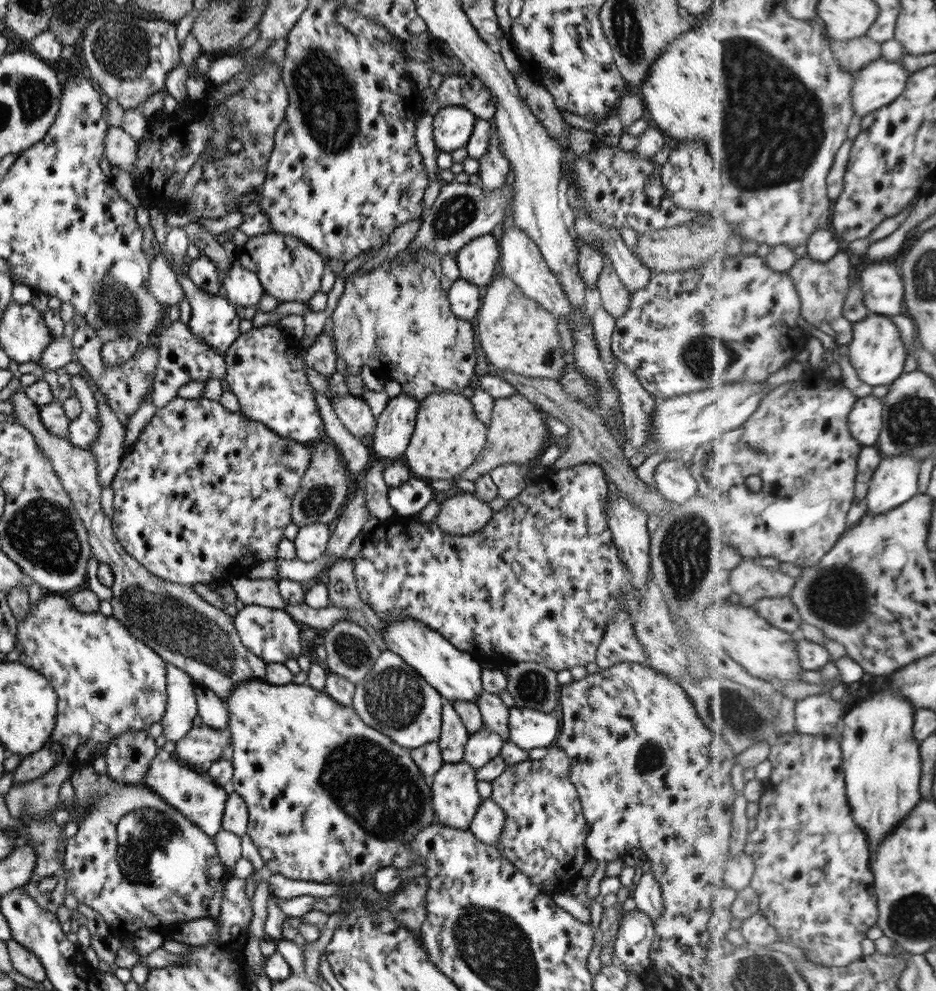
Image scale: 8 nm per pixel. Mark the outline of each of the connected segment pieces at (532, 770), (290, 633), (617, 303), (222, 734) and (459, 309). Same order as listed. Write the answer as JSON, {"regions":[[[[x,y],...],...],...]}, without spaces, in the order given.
{"regions":[[[[557,744],[549,747],[542,760],[525,760],[515,765],[507,765],[506,770],[491,780],[491,799],[503,810],[506,820],[503,831],[497,840],[497,849],[522,874],[525,874],[534,886],[542,890],[544,882],[554,880],[559,886],[558,892],[572,891],[580,870],[588,862],[589,852],[586,848],[586,837],[590,832],[589,824],[584,818],[581,800],[576,787],[569,779],[571,758]]],[[[245,605],[234,618],[234,627],[242,645],[252,654],[268,663],[285,664],[288,659],[297,660],[304,652],[301,640],[302,626],[296,623],[284,609],[266,609],[257,605]]],[[[607,263],[599,274],[597,289],[604,310],[615,319],[626,314],[629,309],[632,293],[624,286],[619,276],[614,272],[612,264]]],[[[207,725],[193,727],[184,738],[175,742],[173,756],[183,764],[204,769],[220,759],[220,754],[231,744],[228,728],[214,729]]],[[[456,279],[448,290],[451,311],[462,320],[473,321],[481,307],[483,289],[464,279]]]]}

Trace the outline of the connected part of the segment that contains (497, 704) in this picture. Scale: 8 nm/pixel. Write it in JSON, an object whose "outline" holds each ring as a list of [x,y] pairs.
{"outline":[[[484,690],[478,695],[476,704],[479,706],[485,727],[508,741],[509,706],[504,704],[498,694]]]}

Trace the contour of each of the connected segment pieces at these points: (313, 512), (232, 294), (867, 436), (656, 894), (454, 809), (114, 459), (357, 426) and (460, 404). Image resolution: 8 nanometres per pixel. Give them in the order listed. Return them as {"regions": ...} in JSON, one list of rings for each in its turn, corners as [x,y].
{"regions":[[[[327,439],[310,445],[310,449],[310,464],[302,475],[301,488],[294,495],[291,504],[291,522],[300,528],[316,523],[329,525],[339,516],[351,493],[352,481],[348,468],[336,446]]],[[[234,262],[225,269],[223,278],[224,296],[234,305],[254,306],[266,294],[254,271]]],[[[871,394],[860,398],[854,407],[850,419],[851,430],[864,446],[878,446],[885,427],[884,409],[883,399]]],[[[650,871],[638,875],[637,880],[638,884],[631,893],[631,898],[634,898],[638,910],[656,920],[664,912],[661,884]]],[[[466,761],[445,762],[436,774],[429,779],[431,786],[433,809],[436,820],[443,825],[468,830],[478,806],[483,801],[477,789],[476,770]]],[[[84,366],[79,376],[84,377],[88,385],[92,385],[90,389],[92,389],[98,407],[99,433],[95,441],[87,446],[87,449],[96,457],[100,486],[111,486],[114,475],[120,468],[122,457],[126,454],[123,442],[127,427],[110,408],[105,394],[94,386],[90,373],[84,369]]],[[[331,389],[328,392],[336,416],[341,419],[345,427],[359,439],[370,434],[372,436],[377,424],[365,400],[347,395],[337,395]]],[[[435,392],[419,401],[415,429],[403,459],[413,476],[428,482],[450,480],[474,464],[486,439],[487,426],[477,417],[468,397],[458,392]]]]}

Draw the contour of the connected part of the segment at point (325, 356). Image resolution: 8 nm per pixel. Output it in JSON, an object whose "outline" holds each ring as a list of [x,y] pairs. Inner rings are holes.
{"outline":[[[323,330],[306,349],[304,363],[328,378],[336,372],[336,356],[330,336]]]}

